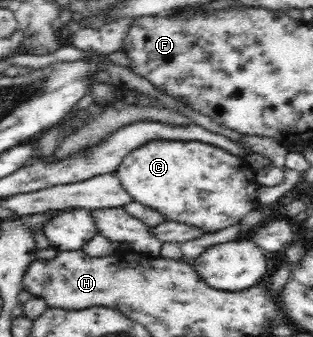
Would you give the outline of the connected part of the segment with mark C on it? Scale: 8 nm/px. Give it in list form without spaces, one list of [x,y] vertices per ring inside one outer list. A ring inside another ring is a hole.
[[[176,139],[150,141],[146,144],[142,144],[142,146],[138,146],[138,148],[134,148],[134,150],[131,150],[126,154],[126,156],[124,156],[124,160],[119,164],[116,171],[117,177],[120,179],[122,186],[128,191],[129,196],[131,196],[134,201],[139,202],[144,206],[149,206],[149,208],[157,210],[160,214],[165,214],[170,221],[180,222],[190,226],[197,226],[197,228],[201,228],[206,232],[215,232],[216,230],[222,230],[224,228],[228,228],[228,226],[239,223],[240,220],[242,220],[249,212],[252,212],[252,210],[254,210],[258,205],[257,189],[259,185],[255,178],[255,171],[252,167],[248,165],[243,157],[236,156],[223,148],[206,142],[192,141],[191,139],[184,141]]]

